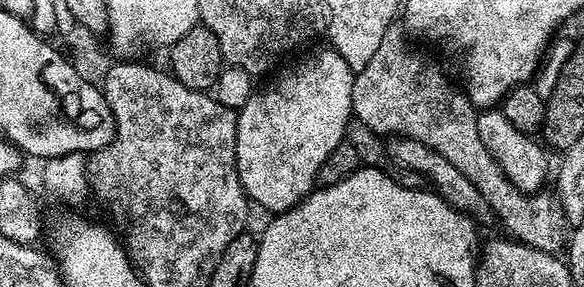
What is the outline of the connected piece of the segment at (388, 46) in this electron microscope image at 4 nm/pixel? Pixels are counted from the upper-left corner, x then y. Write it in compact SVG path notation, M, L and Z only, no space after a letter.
M394 25L383 33L379 50L363 69L353 76L351 101L353 115L367 125L374 136L400 137L423 141L435 153L441 153L479 189L487 201L490 212L506 227L508 234L518 243L525 243L540 251L557 253L567 243L567 220L556 194L542 189L532 193L521 191L499 169L499 165L487 153L479 138L478 108L441 72L433 59L412 47L410 36L400 26Z

